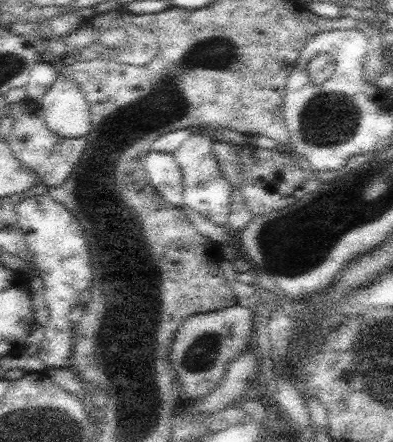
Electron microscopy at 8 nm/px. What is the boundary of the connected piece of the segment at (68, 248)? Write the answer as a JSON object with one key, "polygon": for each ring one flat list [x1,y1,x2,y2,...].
{"polygon":[[48,195,25,198,16,210,17,223,31,249,33,265,43,279,50,311,49,321,45,325,45,337,36,356,43,360,48,368,70,367,75,323,69,319,69,314,75,306,81,304,79,294,91,288,93,278,91,248,87,236,79,220,61,202,54,201]]}

